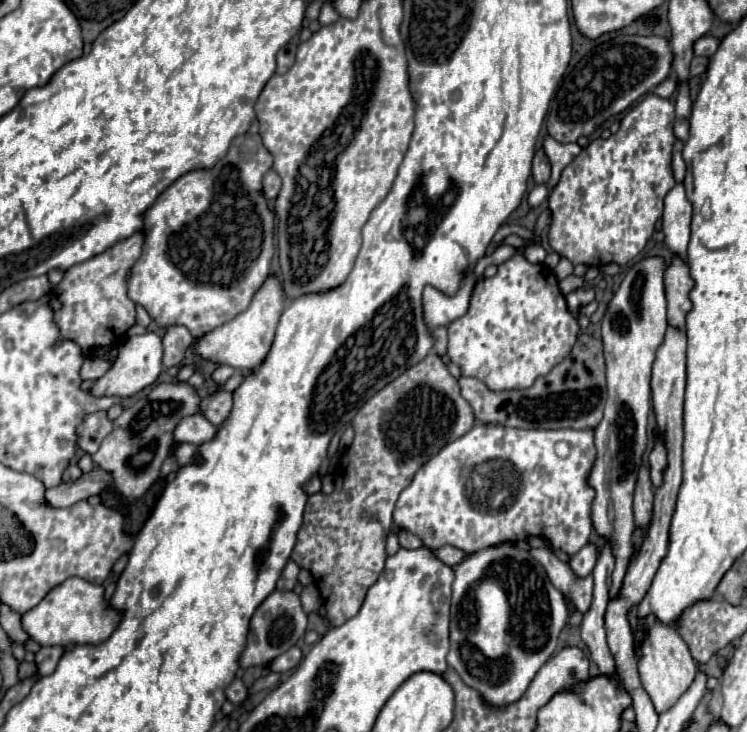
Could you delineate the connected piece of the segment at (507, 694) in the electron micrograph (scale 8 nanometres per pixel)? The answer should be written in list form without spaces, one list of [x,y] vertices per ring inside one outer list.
[[[513,541],[489,545],[467,555],[455,565],[453,599],[451,599],[451,649],[447,665],[457,671],[465,685],[477,689],[491,707],[507,707],[519,701],[541,665],[553,655],[561,629],[569,621],[569,609],[563,595],[555,591],[543,565],[531,557],[531,551],[519,549]]]

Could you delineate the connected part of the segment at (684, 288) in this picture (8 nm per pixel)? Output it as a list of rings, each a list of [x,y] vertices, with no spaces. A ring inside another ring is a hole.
[[[675,259],[667,267],[665,285],[667,285],[667,317],[669,317],[669,325],[685,331],[687,313],[693,309],[689,293],[695,287],[695,281],[689,275],[689,267],[681,259]]]

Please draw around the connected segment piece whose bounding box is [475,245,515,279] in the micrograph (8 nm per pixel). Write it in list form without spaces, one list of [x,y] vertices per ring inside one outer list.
[[[501,245],[499,249],[495,249],[491,255],[485,255],[485,257],[477,263],[477,267],[475,267],[475,277],[479,279],[479,277],[483,275],[483,269],[485,269],[487,265],[499,265],[499,263],[507,261],[507,259],[513,257],[513,255],[515,255],[515,249],[513,249],[513,247]]]

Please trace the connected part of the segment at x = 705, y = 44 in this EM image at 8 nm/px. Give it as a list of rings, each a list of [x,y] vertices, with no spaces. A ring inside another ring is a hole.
[[[701,37],[701,39],[697,39],[693,43],[693,53],[711,57],[717,51],[717,45],[719,45],[719,39],[715,39],[715,37]]]

